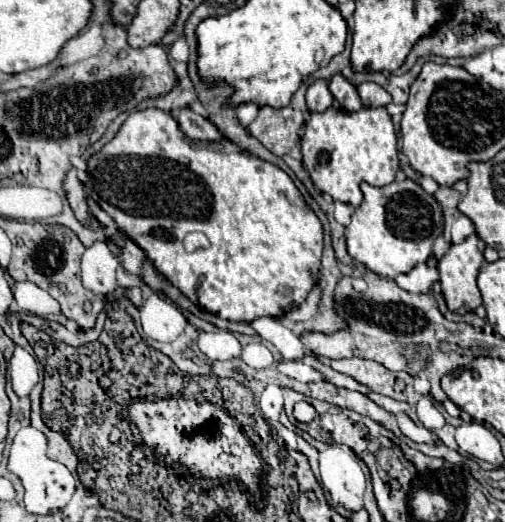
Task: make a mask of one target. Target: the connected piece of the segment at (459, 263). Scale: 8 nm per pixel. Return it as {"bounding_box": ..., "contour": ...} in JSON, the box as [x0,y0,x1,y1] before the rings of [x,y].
{"bounding_box":[439,235,485,313],"contour":[[[471,235],[459,245],[451,245],[449,251],[441,257],[439,281],[443,289],[443,297],[447,307],[453,313],[467,313],[475,311],[481,305],[481,293],[477,289],[477,273],[479,267],[485,263],[485,257],[479,249],[479,237]]]}

